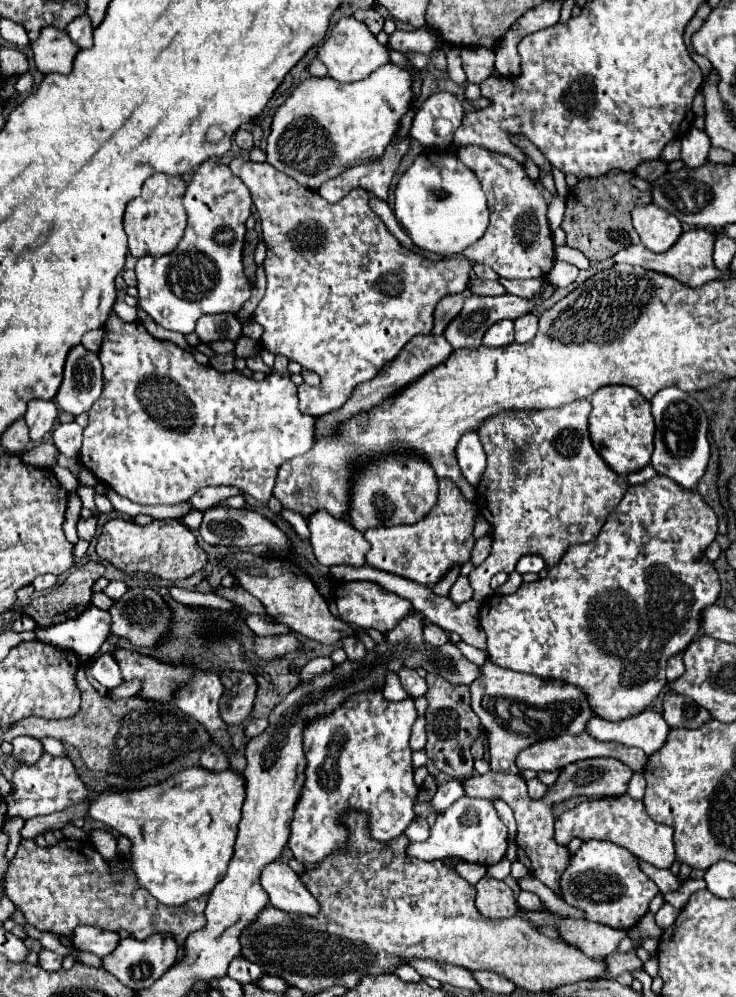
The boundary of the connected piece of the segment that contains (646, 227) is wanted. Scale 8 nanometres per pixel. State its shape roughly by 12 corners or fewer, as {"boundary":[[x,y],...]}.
{"boundary":[[654,203],[634,207],[632,223],[654,253],[668,251],[682,223]]}

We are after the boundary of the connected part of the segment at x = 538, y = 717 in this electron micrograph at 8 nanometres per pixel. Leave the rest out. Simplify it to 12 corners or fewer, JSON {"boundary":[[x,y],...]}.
{"boundary":[[490,661],[470,685],[492,771],[596,715],[560,679]]}

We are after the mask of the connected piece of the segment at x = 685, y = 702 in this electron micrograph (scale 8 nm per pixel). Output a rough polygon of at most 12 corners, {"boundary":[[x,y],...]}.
{"boundary":[[674,691],[664,695],[670,727],[696,729],[710,719],[704,707]]}

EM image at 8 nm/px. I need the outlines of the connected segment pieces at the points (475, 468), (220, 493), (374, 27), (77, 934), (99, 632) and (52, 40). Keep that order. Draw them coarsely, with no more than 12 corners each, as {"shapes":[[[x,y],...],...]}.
{"shapes":[[[468,431],[456,447],[462,475],[478,485],[486,453],[478,433]],[[206,487],[192,499],[192,507],[206,511],[238,495],[232,487]],[[376,9],[354,13],[374,35],[382,31],[384,17]],[[80,925],[70,937],[78,951],[106,957],[118,947],[114,931]],[[90,605],[36,637],[84,663],[110,633],[108,611]],[[44,27],[32,43],[40,73],[70,73],[80,51],[68,33]]]}

